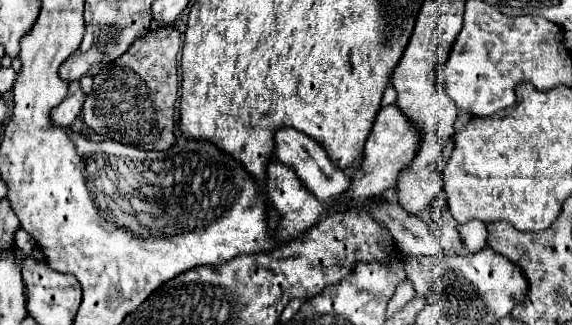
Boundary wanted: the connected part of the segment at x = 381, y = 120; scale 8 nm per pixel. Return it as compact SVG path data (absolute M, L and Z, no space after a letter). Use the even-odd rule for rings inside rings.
M396 105L382 107L378 111L376 121L372 125L372 131L366 139L360 167L354 171L352 183L350 183L344 197L346 199L352 197L356 201L364 201L364 199L370 199L370 197L380 197L386 189L392 189L396 185L398 173L406 165L410 165L416 151L418 151L418 129L412 127L412 123L402 115L402 111L396 109Z

